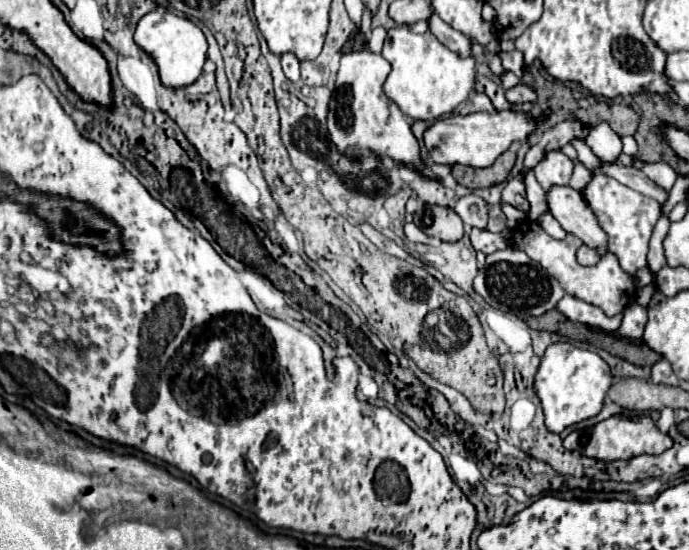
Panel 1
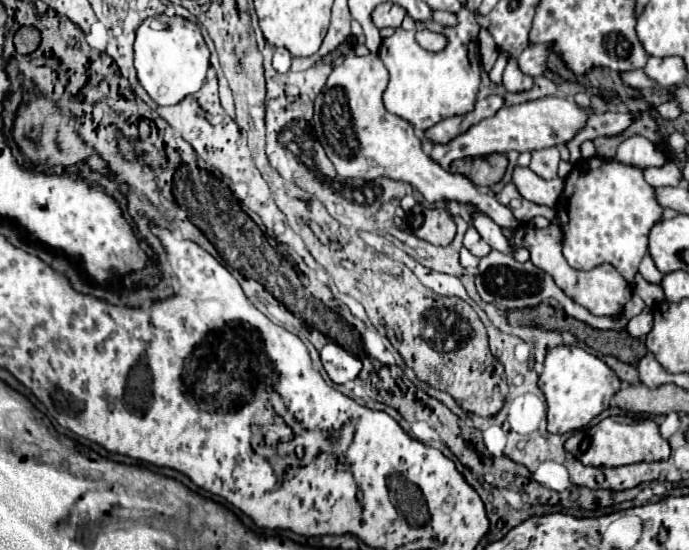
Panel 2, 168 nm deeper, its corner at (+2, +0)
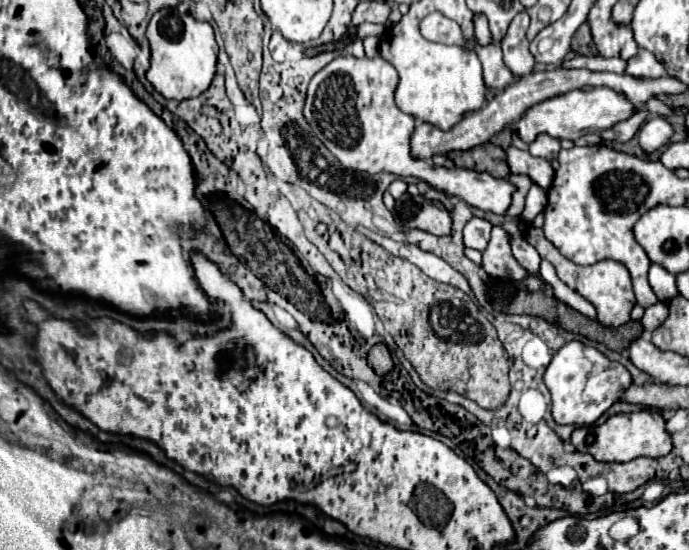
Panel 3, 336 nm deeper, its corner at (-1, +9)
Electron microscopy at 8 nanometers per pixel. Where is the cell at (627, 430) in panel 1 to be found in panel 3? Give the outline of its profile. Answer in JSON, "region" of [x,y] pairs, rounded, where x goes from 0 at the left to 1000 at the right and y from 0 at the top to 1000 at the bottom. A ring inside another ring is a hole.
{"region":[[[929,745],[917,753],[894,753],[871,775],[856,775],[848,796],[848,822],[868,840],[914,840],[926,829],[958,833],[975,818],[972,789],[964,778],[964,760],[955,745]]]}

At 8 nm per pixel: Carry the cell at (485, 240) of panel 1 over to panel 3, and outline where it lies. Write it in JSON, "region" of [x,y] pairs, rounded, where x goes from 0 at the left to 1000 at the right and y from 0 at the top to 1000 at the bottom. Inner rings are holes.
{"region":[[[688,393],[673,415],[673,444],[679,451],[691,451],[700,458],[708,447],[711,418],[714,418],[714,407],[708,400]]]}

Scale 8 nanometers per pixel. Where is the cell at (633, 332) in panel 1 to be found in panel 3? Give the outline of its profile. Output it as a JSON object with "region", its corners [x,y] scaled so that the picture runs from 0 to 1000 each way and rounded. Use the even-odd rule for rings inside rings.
{"region":[[[955,549],[952,556],[938,560],[938,571],[935,571],[935,578],[932,578],[932,593],[946,604],[946,600],[952,600],[967,578],[970,578],[970,556],[967,556],[964,549]]]}

